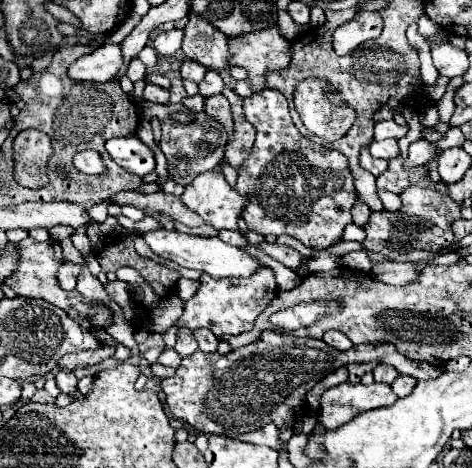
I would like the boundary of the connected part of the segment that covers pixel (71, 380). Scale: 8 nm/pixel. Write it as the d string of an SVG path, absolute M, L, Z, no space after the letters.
M60 369L60 373L56 375L56 383L58 383L58 387L62 389L62 393L66 393L66 395L70 395L70 397L76 397L78 395L78 387L76 387L76 383L78 383L78 379L76 379L76 375L72 375L70 371L62 371Z

